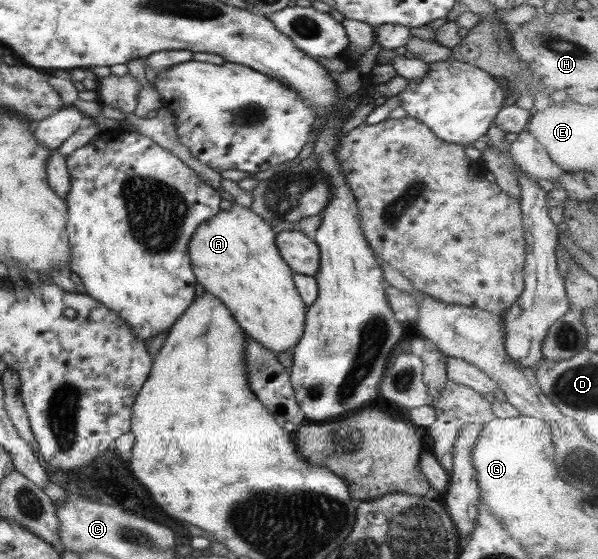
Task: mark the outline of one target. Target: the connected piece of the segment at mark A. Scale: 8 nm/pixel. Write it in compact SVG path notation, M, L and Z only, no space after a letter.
M232 202L232 206L228 210L218 210L214 216L207 218L205 221L199 222L190 235L189 241L186 242L186 252L188 260L190 261L191 271L194 275L195 281L202 286L203 292L211 294L214 298L217 298L228 309L228 312L232 315L232 318L239 324L239 327L243 330L244 335L249 339L258 342L258 345L262 345L264 348L271 350L274 354L280 351L286 350L289 346L296 345L296 342L300 340L303 331L303 322L307 306L301 301L300 295L292 282L291 268L286 266L286 263L280 258L278 249L275 245L275 234L272 232L272 227L266 224L259 216L256 216L249 208L239 206Z

